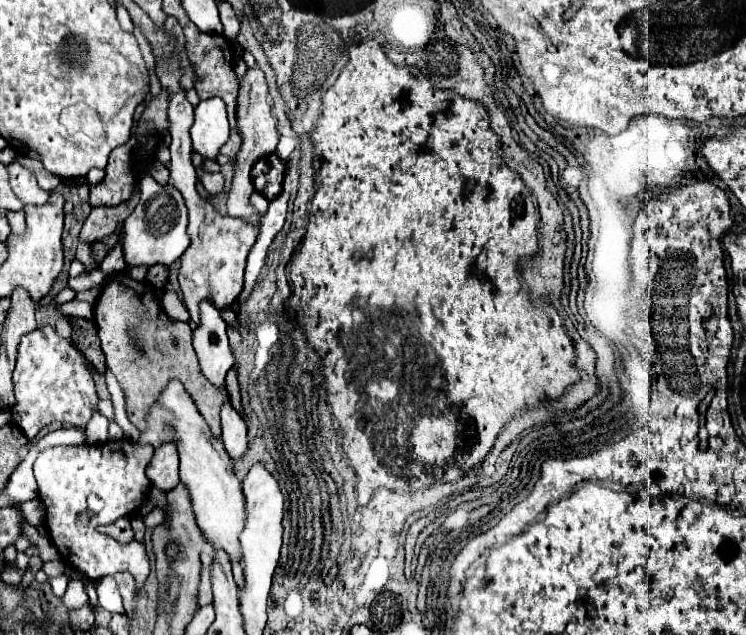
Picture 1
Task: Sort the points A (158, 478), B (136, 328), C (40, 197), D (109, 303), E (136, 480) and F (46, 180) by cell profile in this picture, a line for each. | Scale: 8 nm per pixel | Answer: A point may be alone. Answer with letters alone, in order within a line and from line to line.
A
B D
C
E
F

